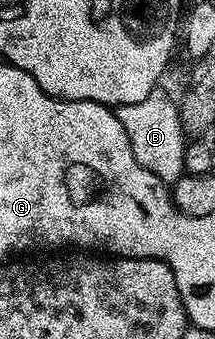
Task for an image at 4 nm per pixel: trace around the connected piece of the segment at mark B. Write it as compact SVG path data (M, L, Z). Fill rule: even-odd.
M156 89L144 97L144 101L136 101L132 105L117 108L116 114L120 125L124 125L124 133L128 133L128 141L132 145L132 153L144 169L156 173L167 185L172 185L180 176L186 174L184 165L184 149L188 137L182 130L179 104L168 92Z

